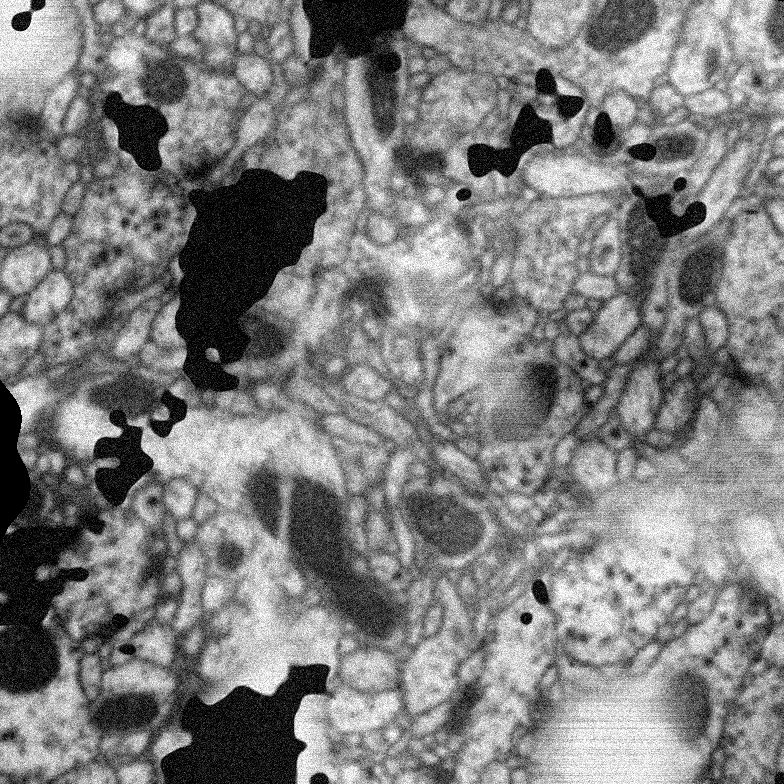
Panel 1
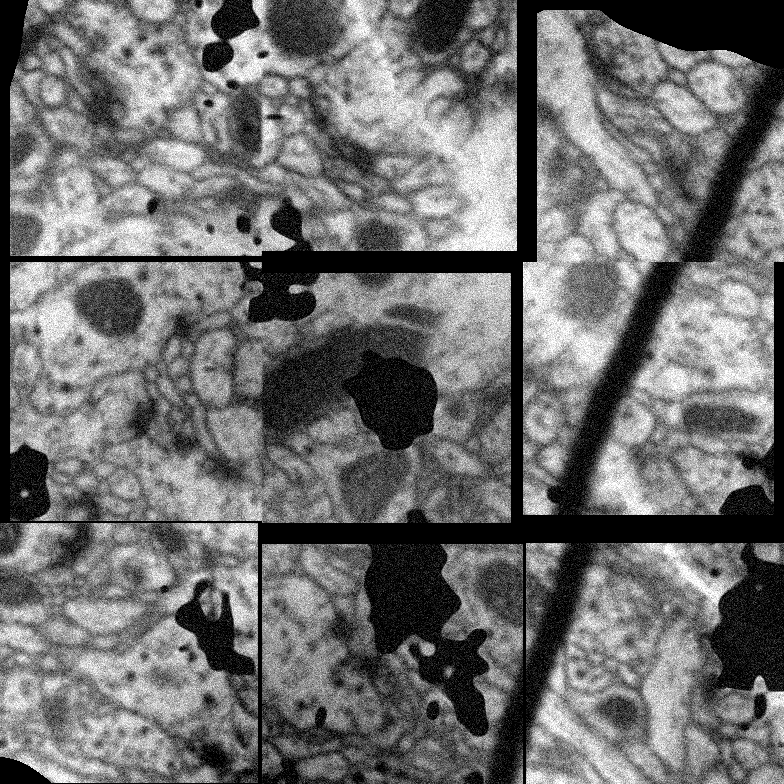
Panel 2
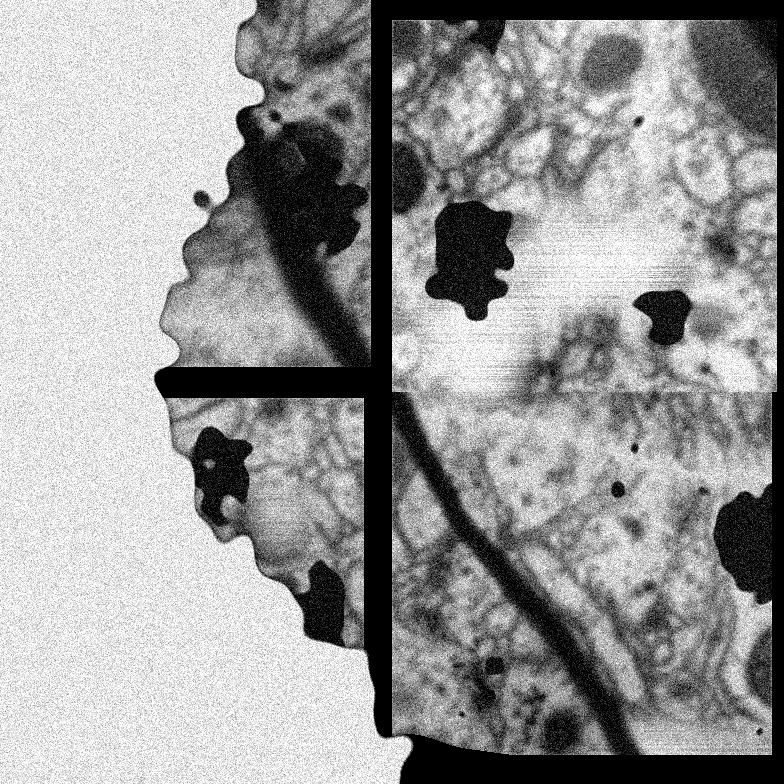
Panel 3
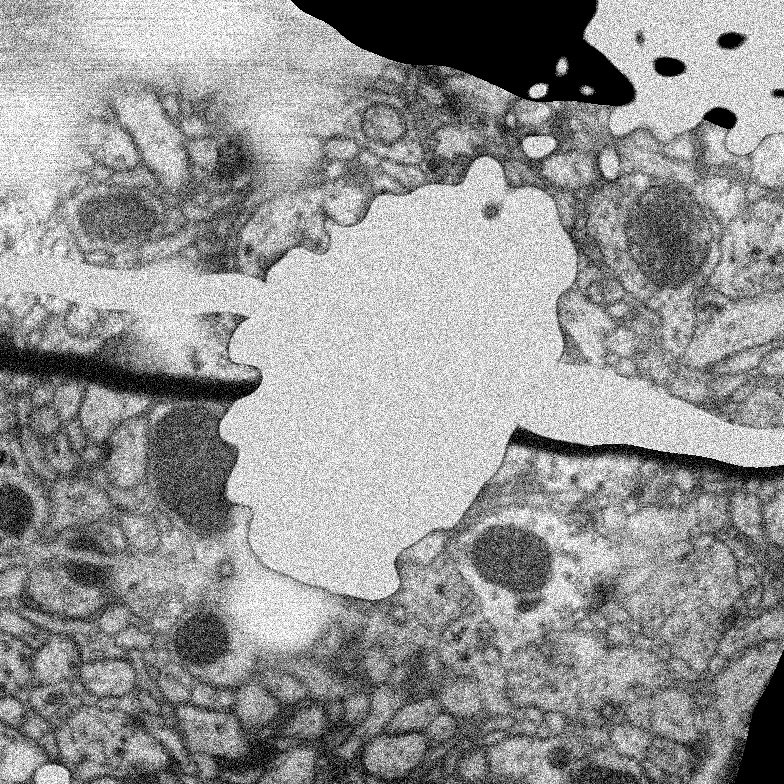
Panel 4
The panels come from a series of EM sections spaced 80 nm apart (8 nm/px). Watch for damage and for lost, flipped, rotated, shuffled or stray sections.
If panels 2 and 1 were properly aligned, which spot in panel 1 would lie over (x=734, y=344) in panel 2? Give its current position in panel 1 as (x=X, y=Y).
(x=306, y=122)

